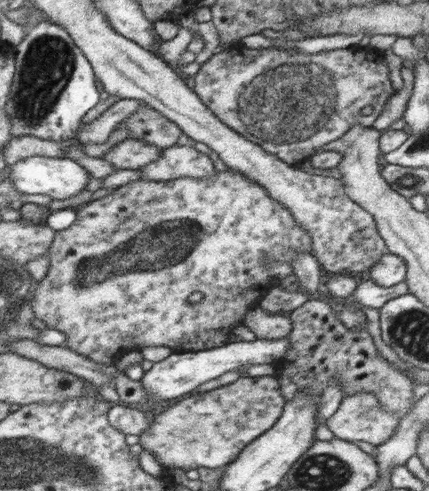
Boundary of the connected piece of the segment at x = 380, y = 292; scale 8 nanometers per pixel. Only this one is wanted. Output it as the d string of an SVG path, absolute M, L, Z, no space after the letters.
M369 279L356 287L351 299L358 302L360 306L366 306L366 308L377 308L380 310L386 301L392 300L392 298L396 298L397 296L408 292L409 288L405 280L386 288Z

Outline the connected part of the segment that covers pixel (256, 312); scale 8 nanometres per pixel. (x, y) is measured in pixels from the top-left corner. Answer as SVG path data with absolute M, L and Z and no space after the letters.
M258 304L250 308L245 314L245 326L247 326L257 338L262 340L280 340L284 336L289 336L293 324L292 320L286 316L270 314Z

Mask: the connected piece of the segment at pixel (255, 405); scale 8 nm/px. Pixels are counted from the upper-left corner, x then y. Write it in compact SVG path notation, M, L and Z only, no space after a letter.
M276 376L240 377L232 384L188 395L166 407L154 417L150 428L142 431L139 443L143 450L150 450L156 456L158 464L169 470L225 467L263 432L274 427L285 402Z

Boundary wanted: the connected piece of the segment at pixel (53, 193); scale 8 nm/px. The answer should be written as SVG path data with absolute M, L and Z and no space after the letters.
M32 156L25 160L18 160L15 166L6 169L10 173L8 180L12 186L22 194L47 194L52 200L62 200L76 196L78 192L86 189L86 183L90 179L90 174L84 166L77 164L76 161L62 157L53 158L46 156Z

